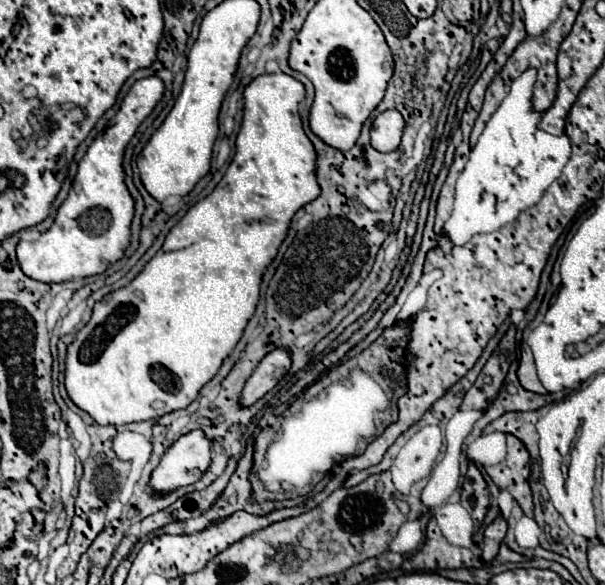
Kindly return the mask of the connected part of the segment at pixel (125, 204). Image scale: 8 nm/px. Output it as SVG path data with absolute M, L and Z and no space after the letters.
M149 76L149 78L141 78L137 80L131 90L127 92L127 96L121 102L119 112L113 116L113 120L109 122L109 126L105 128L105 132L101 132L93 144L87 148L85 156L79 162L77 168L77 176L75 176L75 188L69 190L65 202L59 206L57 216L53 226L43 232L37 240L33 242L25 242L21 240L17 244L17 260L21 270L39 282L67 282L67 280L75 280L75 278L87 278L87 276L95 276L105 272L113 262L117 262L125 248L129 246L129 234L131 234L131 220L133 220L133 198L123 182L123 150L127 146L127 142L133 138L133 134L137 132L139 124L151 114L151 110L155 108L155 104L161 100L163 96L163 80Z

